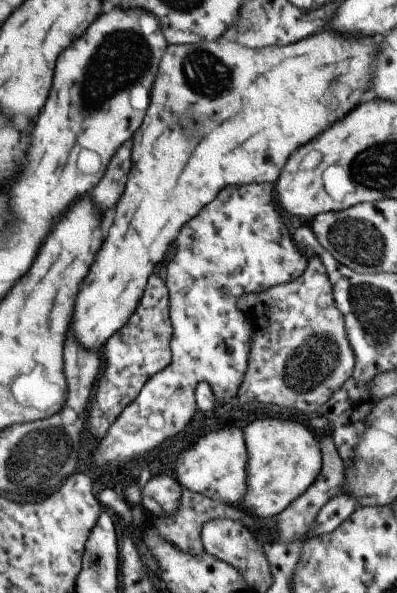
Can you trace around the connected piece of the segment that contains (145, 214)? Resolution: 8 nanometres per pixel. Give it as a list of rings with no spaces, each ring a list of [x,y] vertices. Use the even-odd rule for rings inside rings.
[[[324,28],[318,31],[318,35],[310,35],[298,43],[264,49],[219,40],[167,44],[153,79],[142,123],[132,135],[132,167],[124,193],[116,203],[118,207],[112,227],[74,299],[70,329],[82,349],[100,351],[104,342],[126,323],[142,295],[148,275],[164,257],[182,223],[210,203],[216,191],[228,185],[275,183],[288,155],[316,137],[316,133],[340,121],[360,103],[360,95],[370,92],[380,37],[344,37],[332,33],[334,31]],[[330,87],[334,87],[336,93],[330,107],[326,107],[320,99]],[[196,121],[202,121],[200,129],[194,129]]]

